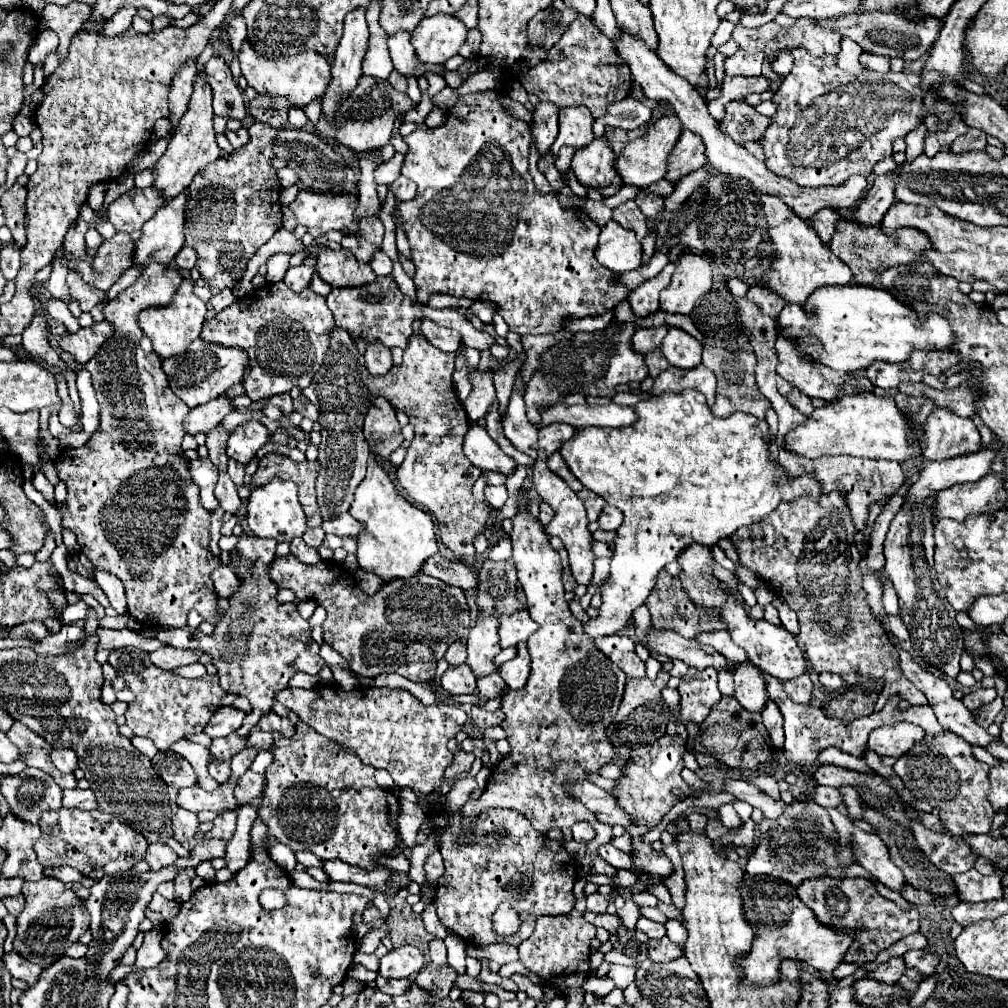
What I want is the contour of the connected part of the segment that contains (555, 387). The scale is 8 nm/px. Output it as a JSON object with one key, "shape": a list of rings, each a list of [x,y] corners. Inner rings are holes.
{"shape":[[[612,322],[606,330],[592,332],[592,334],[578,332],[572,340],[560,342],[554,348],[550,348],[550,352],[546,352],[542,356],[538,370],[530,378],[528,388],[526,388],[524,400],[526,400],[530,422],[538,422],[540,420],[540,412],[538,412],[540,406],[562,402],[562,398],[566,394],[580,392],[580,394],[590,394],[590,396],[608,396],[608,398],[612,398],[616,394],[616,386],[628,384],[628,382],[642,382],[648,376],[648,366],[644,364],[644,356],[638,354],[638,352],[634,352],[632,346],[630,346],[630,340],[632,340],[634,330],[636,330],[636,326],[632,322],[630,324],[628,322]]]}

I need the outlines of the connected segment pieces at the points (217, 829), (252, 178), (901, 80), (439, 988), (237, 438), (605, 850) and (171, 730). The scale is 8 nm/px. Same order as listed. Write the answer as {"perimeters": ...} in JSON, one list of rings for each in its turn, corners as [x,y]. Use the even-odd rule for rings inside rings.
{"perimeters":[[[[236,810],[222,812],[222,814],[218,814],[218,816],[216,816],[212,832],[204,834],[204,842],[206,842],[206,840],[212,840],[212,838],[230,840],[230,838],[232,838],[232,834],[234,834],[234,830],[236,830]]],[[[254,122],[248,134],[248,144],[202,168],[188,186],[190,196],[184,212],[186,246],[196,250],[196,270],[212,288],[234,288],[254,252],[282,226],[282,206],[278,204],[282,186],[278,170],[272,168],[272,144],[278,138],[278,130]]],[[[804,48],[792,50],[794,68],[780,82],[774,102],[778,110],[772,124],[764,132],[762,148],[766,154],[766,166],[778,174],[794,180],[800,186],[838,186],[850,176],[870,176],[876,162],[892,156],[892,142],[912,132],[924,118],[920,76],[914,72],[862,72],[856,78],[836,66],[836,56],[814,58]]],[[[426,964],[422,968],[422,972],[416,976],[416,984],[424,990],[428,990],[434,1000],[440,1000],[440,998],[446,998],[450,988],[454,986],[456,982],[456,970],[450,966],[450,964]]],[[[258,420],[238,426],[228,440],[228,458],[242,462],[244,466],[250,464],[256,452],[268,442],[268,436],[270,432]]],[[[612,844],[600,846],[600,848],[598,848],[598,854],[600,854],[600,858],[604,858],[610,866],[614,866],[616,870],[620,870],[620,868],[630,870],[630,866],[632,866],[632,856],[626,854],[626,852],[622,852],[622,850],[618,850],[618,848],[614,848]]],[[[114,650],[108,658],[108,662],[120,672],[126,686],[136,694],[134,702],[128,704],[126,710],[126,724],[136,736],[150,738],[158,750],[168,750],[172,742],[178,742],[186,734],[202,732],[208,724],[210,716],[220,708],[220,698],[226,694],[226,690],[218,684],[218,676],[206,674],[204,678],[188,680],[174,672],[166,672],[156,668],[148,652],[140,650]]]]}

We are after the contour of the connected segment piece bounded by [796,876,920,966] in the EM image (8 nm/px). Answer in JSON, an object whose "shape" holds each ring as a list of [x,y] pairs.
{"shape":[[[816,878],[806,880],[798,890],[798,898],[818,916],[818,922],[838,930],[854,930],[854,942],[844,954],[844,962],[866,964],[874,962],[882,950],[888,950],[900,938],[918,932],[918,908],[910,904],[910,910],[900,910],[892,900],[878,894],[876,886],[864,878]]]}

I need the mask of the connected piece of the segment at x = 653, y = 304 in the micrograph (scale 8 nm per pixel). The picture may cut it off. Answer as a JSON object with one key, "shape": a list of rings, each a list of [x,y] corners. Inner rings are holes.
{"shape":[[[668,264],[656,278],[646,280],[644,284],[640,284],[636,290],[628,294],[628,302],[634,316],[646,318],[658,312],[658,296],[670,284],[672,272],[674,272],[674,264]]]}

